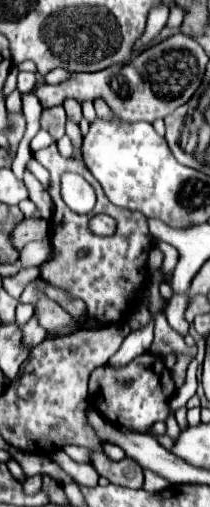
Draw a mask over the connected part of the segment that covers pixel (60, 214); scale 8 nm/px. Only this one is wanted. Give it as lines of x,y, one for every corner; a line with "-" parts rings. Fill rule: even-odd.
51,144
39,152
33,154
33,158
43,164
49,172
51,172
51,198
55,202
55,210
51,216
51,228
53,228
53,236
51,236
51,244
55,248
55,258
47,264
43,264
41,268
41,276
45,280
49,280
55,286
61,286
65,290
69,290
73,296
79,296
81,300
85,300
87,304
87,314
81,316
77,320
79,328
91,328
91,324
99,322
99,324
113,324
119,320
119,316
125,316
129,312
127,300
129,296
135,298
137,292
141,288
145,288
145,268
147,268
147,256
149,250
153,246
151,234
147,230
147,222
145,216
141,212
127,212
125,208
115,208
115,204
111,204
101,188
101,184
91,176
91,172
75,158
63,158
57,152
57,146
-
63,172
75,172
79,176
83,176
97,192
97,204
93,208
91,214
81,216
75,214
73,210
67,208
67,204
61,198
61,174
-
95,214
109,214
111,218
117,220
117,230
111,236
95,236
89,230
89,220
-
87,248
89,254
87,256
77,256
77,250

